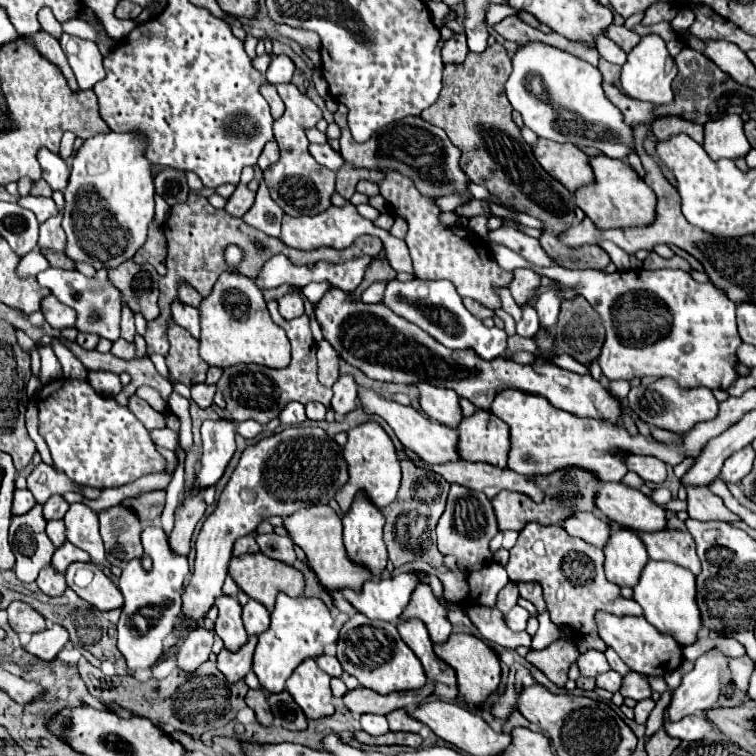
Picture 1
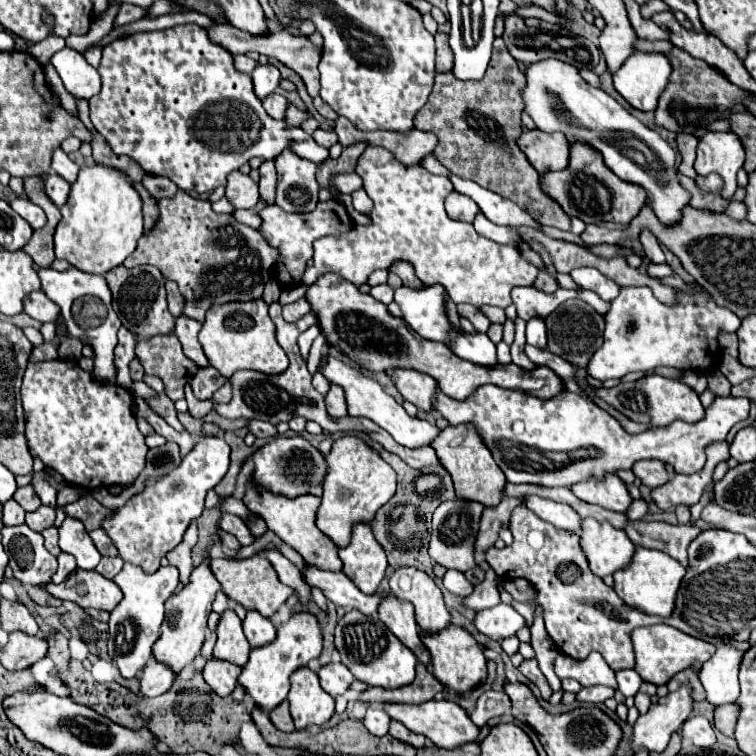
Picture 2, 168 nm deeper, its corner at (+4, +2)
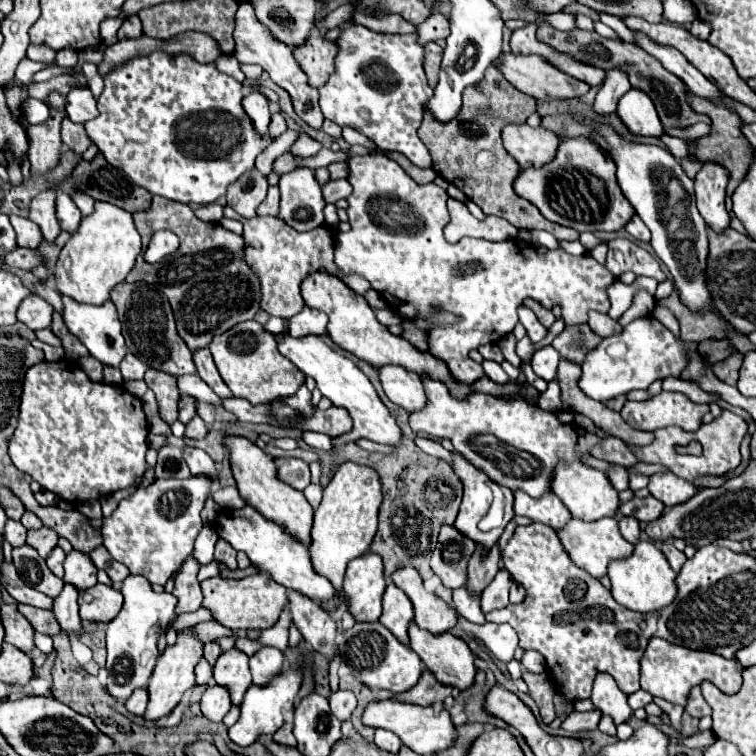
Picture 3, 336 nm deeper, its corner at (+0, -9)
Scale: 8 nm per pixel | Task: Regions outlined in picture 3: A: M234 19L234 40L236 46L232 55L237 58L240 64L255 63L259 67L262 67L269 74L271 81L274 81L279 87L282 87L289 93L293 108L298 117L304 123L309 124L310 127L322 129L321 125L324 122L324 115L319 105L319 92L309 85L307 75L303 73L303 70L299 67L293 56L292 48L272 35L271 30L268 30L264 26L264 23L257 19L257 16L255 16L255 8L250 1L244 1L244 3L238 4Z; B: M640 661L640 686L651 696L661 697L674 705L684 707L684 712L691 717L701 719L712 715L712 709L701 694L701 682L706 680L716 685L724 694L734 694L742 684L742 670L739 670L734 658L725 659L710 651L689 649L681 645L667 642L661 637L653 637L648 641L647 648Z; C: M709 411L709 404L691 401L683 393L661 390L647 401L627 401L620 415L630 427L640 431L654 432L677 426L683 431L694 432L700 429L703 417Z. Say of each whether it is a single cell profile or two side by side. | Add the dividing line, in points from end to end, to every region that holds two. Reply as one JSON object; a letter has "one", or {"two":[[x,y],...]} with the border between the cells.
{"A":"one","B":{"two":[[699,686],[694,686],[688,693],[684,707]]},"C":"one"}

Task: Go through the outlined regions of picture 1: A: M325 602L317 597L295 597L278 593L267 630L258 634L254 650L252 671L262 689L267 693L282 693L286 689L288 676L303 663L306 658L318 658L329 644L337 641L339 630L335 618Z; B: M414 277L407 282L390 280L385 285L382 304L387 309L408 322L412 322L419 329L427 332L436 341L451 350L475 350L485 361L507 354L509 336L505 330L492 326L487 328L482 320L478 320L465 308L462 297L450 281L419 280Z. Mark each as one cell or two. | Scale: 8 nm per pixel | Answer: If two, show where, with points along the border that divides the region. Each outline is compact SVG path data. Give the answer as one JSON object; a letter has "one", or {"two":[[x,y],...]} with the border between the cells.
{"A":"one","B":"one"}

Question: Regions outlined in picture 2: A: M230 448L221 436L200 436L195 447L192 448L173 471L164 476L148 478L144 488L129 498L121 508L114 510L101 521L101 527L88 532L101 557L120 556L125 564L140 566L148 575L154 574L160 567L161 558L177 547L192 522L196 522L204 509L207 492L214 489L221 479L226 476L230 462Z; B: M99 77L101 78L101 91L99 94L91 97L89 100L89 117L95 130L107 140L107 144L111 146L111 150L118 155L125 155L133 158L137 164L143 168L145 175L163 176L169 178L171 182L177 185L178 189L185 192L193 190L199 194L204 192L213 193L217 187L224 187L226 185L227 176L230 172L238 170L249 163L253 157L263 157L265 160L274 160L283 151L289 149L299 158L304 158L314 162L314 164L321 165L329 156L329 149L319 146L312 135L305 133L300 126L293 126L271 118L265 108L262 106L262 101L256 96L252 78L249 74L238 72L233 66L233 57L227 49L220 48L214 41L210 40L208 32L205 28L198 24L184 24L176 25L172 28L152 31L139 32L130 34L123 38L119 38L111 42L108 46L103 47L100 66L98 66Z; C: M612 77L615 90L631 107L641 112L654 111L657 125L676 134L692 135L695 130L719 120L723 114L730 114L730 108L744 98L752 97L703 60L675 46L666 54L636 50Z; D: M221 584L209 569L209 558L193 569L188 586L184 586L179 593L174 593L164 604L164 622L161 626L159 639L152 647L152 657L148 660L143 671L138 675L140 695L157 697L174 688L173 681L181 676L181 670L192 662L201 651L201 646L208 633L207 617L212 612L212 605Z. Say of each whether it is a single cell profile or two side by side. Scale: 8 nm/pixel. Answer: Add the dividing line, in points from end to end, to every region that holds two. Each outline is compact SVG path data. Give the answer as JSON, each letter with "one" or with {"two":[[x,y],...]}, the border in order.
{"A":{"two":[[102,526],[104,533],[118,554]]},"B":"one","C":{"two":[[665,54],[670,63],[671,70],[665,87],[658,95],[654,111]]},"D":{"two":[[155,661],[164,663],[177,679]]}}

